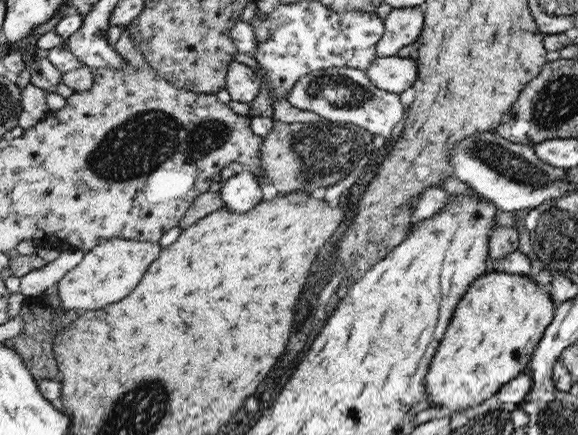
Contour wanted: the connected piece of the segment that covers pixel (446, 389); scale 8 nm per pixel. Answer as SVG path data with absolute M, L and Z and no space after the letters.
M490 268L486 275L478 277L458 302L450 325L432 356L426 374L426 395L430 405L449 409L451 416L497 395L500 387L523 373L544 330L553 320L555 306L547 291L538 289L538 283L527 275L504 273Z

